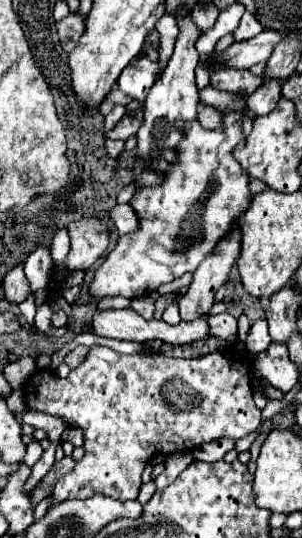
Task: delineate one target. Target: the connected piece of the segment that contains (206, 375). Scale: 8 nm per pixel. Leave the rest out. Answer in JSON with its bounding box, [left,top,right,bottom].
[24,344,262,506]

